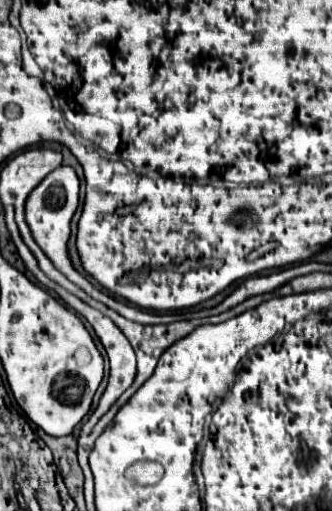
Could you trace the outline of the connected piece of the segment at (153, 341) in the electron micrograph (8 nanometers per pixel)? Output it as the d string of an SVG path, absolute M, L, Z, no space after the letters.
M257 295L257 297L251 297L251 299L247 299L247 301L243 301L243 303L239 303L237 307L233 307L233 309L229 309L229 311L225 311L225 313L221 313L221 315L217 315L217 317L207 317L207 319L195 319L195 321L177 321L177 323L171 323L171 325L139 325L139 323L133 323L133 321L127 321L127 319L123 319L119 313L115 313L115 311L111 311L111 309L103 309L101 313L103 315L107 315L121 331L123 331L123 335L129 339L129 343L131 343L131 347L135 349L135 355L137 355L137 377L135 377L135 381L133 381L133 385L115 401L115 405L99 419L99 423L95 425L95 429L93 429L93 433L89 435L89 445L93 445L95 443L95 439L105 431L105 427L113 421L113 417L115 417L115 413L119 411L119 407L121 405L125 405L127 401L129 401L129 397L145 383L145 379L149 379L149 375L153 373L153 369L155 369L155 365L157 365L157 361L159 361L159 357L161 357L161 353L167 349L167 347L171 347L173 343L177 343L179 339L183 339L183 337L187 337L191 331L195 331L199 325L205 325L205 323L221 323L221 321L227 321L227 319L231 319L231 317L237 317L237 315L241 315L241 313L245 313L247 309L255 309L259 303L263 303L263 299L261 299L261 295Z

